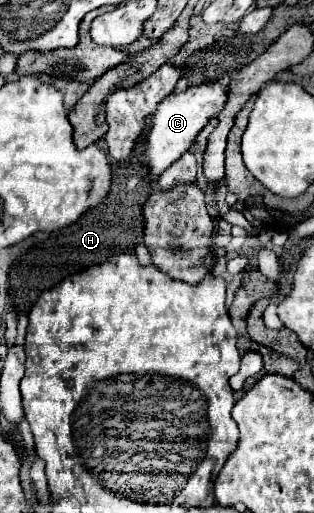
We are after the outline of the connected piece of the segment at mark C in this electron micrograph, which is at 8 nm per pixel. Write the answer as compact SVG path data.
M210 82L210 84L200 84L200 86L190 86L182 92L172 92L158 104L158 110L152 120L152 130L146 140L146 156L150 162L150 172L152 178L156 180L172 162L176 162L184 152L190 150L194 144L196 136L200 130L208 124L210 118L216 118L220 110L224 108L228 98L228 86L220 82Z

